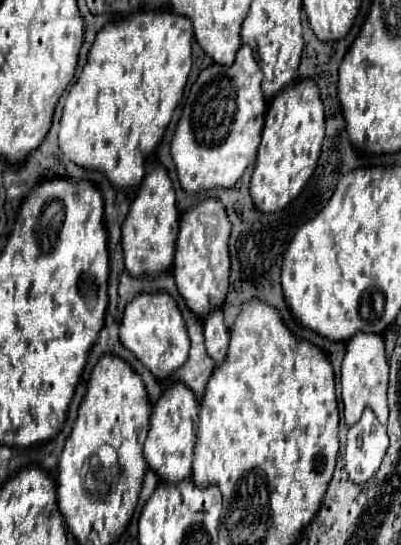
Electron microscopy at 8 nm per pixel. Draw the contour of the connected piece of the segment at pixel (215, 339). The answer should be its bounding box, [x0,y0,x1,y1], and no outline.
[203,310,229,366]

